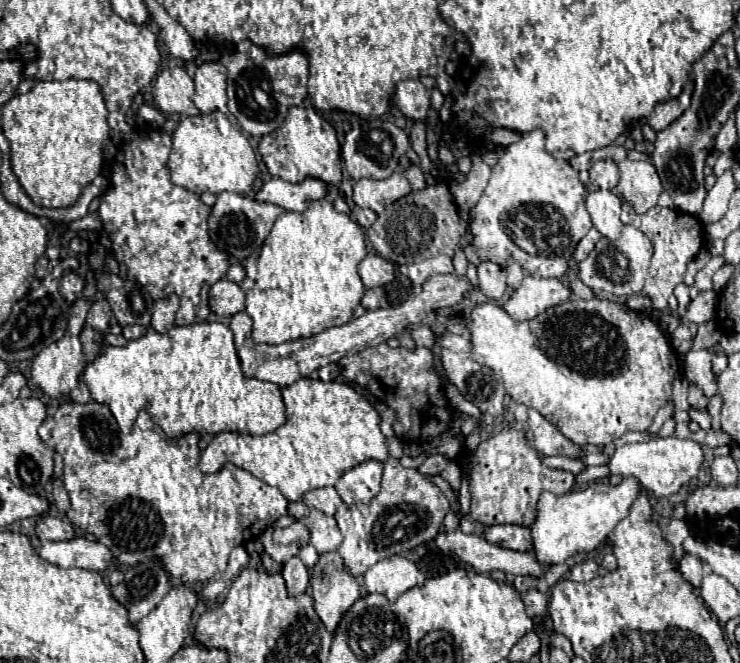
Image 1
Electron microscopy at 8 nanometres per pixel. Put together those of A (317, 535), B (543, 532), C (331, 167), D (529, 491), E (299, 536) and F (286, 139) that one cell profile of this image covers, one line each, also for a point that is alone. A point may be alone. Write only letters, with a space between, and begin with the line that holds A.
A
B
C F
D
E

